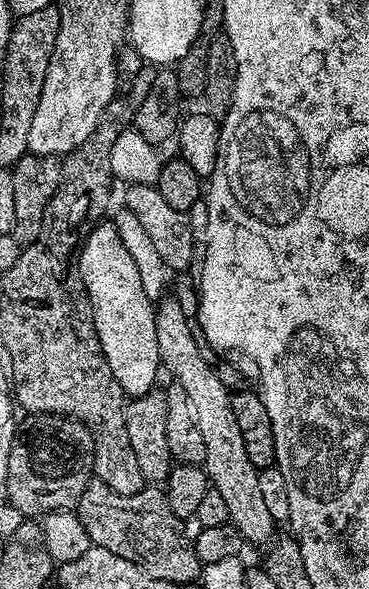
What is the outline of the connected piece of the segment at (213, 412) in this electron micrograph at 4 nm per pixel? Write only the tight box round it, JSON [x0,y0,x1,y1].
[155,296,277,546]

